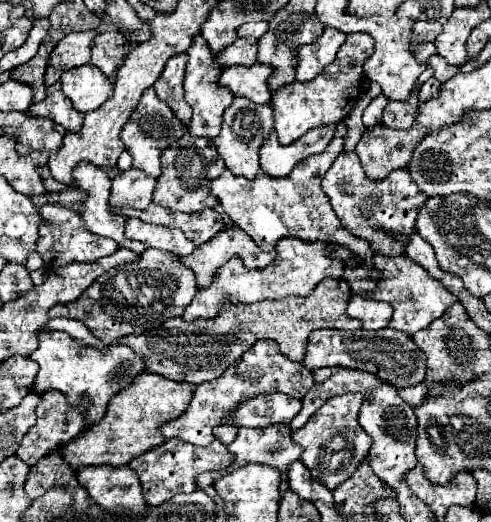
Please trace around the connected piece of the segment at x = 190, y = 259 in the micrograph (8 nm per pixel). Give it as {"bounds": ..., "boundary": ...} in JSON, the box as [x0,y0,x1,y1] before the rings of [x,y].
{"bounds":[182,227,274,289],"boundary":[[[226,227],[216,237],[196,247],[192,255],[182,257],[182,263],[196,273],[198,287],[202,289],[212,283],[216,269],[222,267],[232,255],[242,257],[246,267],[266,267],[274,259],[274,251],[264,253],[258,249],[258,245],[242,229]]]}

